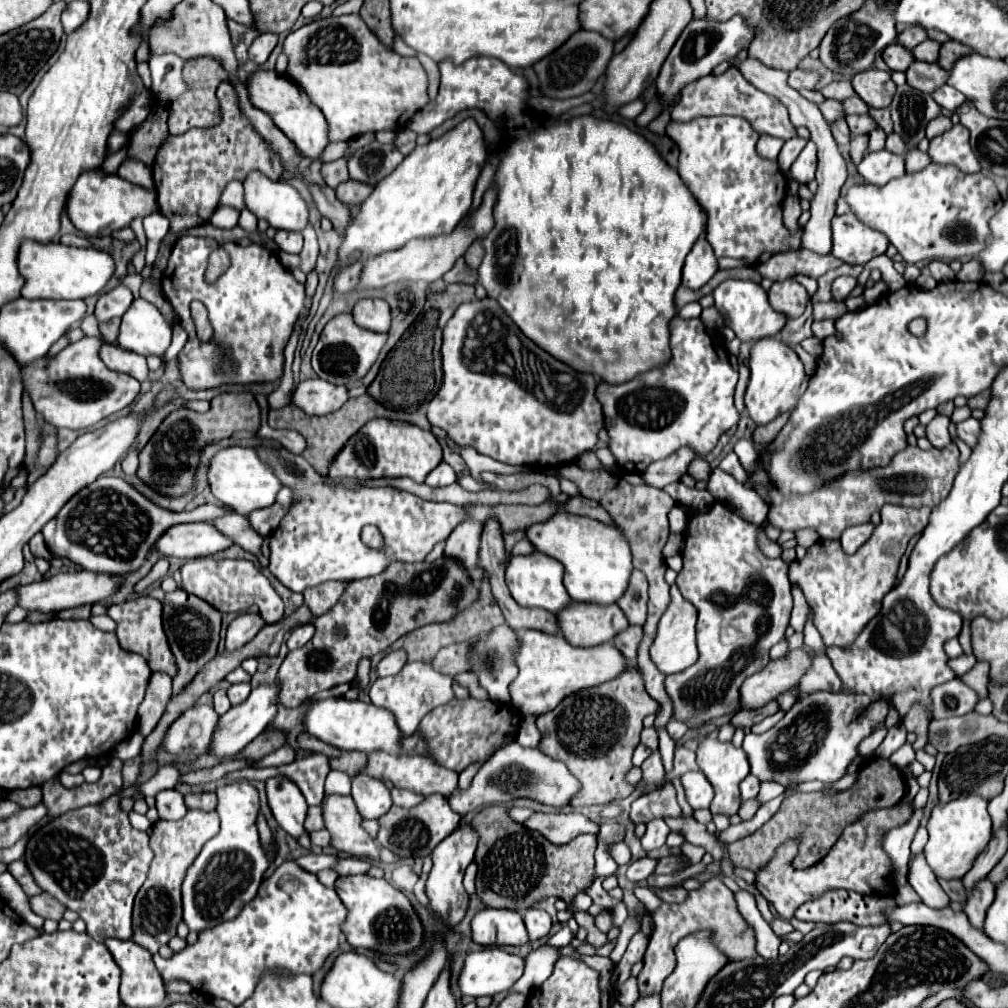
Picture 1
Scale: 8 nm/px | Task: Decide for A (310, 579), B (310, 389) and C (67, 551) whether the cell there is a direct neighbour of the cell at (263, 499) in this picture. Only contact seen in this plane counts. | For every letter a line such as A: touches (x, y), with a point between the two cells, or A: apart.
A: touches (270, 465)
B: apart
C: touches (225, 506)

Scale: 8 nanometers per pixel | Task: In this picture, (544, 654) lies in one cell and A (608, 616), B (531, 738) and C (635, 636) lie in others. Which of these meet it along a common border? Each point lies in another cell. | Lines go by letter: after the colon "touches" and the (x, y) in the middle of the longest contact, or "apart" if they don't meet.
A: touches (581, 646)
B: touches (529, 714)
C: touches (620, 652)

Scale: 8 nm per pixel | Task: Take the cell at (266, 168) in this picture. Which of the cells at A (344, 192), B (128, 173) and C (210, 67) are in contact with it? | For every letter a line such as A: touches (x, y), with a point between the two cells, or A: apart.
A: apart
B: touches (152, 178)
C: touches (212, 125)

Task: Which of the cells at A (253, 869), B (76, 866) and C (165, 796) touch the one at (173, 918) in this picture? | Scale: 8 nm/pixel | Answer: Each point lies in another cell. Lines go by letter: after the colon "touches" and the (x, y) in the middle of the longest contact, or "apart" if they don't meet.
A: touches (193, 861)
B: touches (141, 886)
C: touches (176, 819)

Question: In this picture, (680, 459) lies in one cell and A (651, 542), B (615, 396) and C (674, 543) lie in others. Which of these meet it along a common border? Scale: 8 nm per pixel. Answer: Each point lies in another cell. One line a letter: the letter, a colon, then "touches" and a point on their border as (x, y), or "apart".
A: touches (653, 486)
B: touches (669, 456)
C: apart

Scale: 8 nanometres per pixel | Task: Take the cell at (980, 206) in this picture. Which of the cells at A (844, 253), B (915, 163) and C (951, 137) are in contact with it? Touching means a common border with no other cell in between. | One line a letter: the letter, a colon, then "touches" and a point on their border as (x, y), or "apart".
A: touches (870, 227)
B: touches (919, 171)
C: touches (955, 167)

